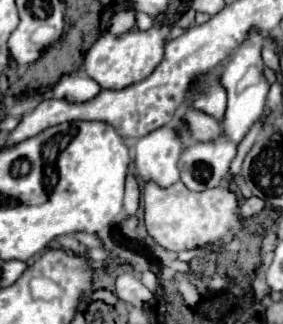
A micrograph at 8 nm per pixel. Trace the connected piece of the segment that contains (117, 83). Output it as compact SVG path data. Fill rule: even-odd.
M160 22L160 26L152 26L146 32L130 30L130 32L120 34L120 36L102 34L90 46L90 50L84 54L86 74L92 80L96 80L102 88L114 88L114 90L120 90L120 88L126 88L130 84L144 80L162 62L164 46L166 46L166 40L170 36L170 30L172 30L170 22Z

